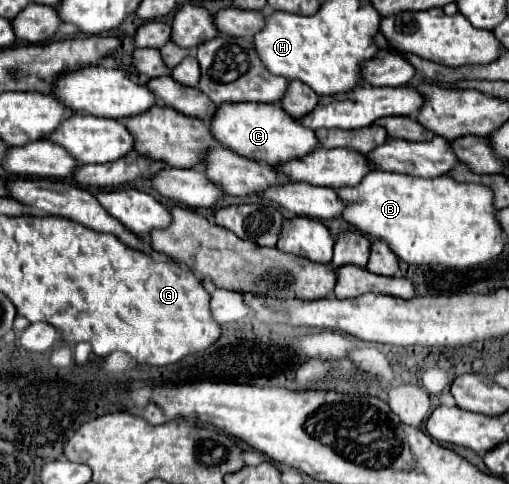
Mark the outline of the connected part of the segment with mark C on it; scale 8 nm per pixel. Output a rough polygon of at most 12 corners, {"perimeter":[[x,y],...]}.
{"perimeter":[[222,103],[208,121],[226,149],[268,165],[316,149],[278,103]]}

